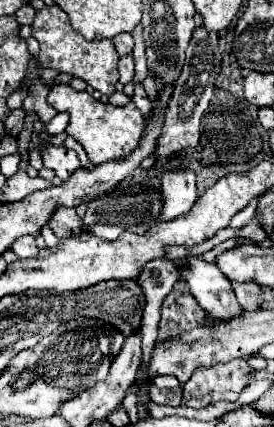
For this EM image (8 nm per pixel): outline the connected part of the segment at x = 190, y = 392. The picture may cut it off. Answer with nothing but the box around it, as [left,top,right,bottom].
[181,358,253,408]

